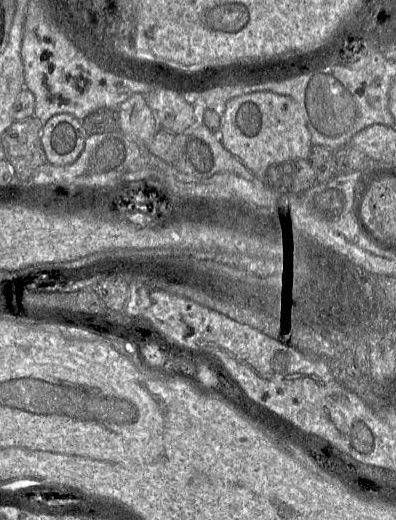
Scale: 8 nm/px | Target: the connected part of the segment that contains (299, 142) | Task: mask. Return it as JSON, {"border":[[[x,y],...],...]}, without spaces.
{"border":[[[257,91],[229,99],[220,116],[218,136],[225,149],[263,181],[270,165],[308,159],[312,148],[311,134],[298,103],[290,96],[271,91]]]}

